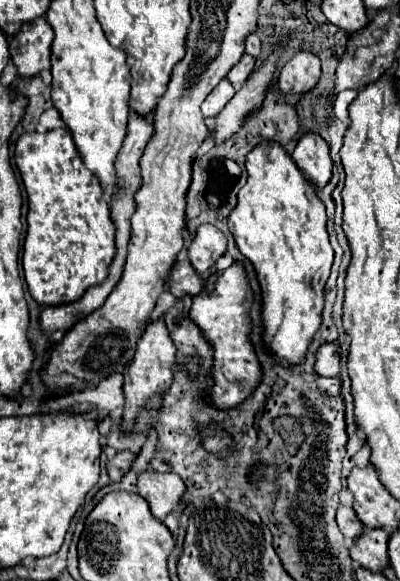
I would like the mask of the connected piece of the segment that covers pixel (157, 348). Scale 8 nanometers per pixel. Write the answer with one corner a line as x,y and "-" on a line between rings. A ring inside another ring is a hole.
158,316
156,320
150,320
144,334
140,336
136,344
136,354
124,368
124,430
130,432
134,426
134,418
140,408
144,408
146,400
152,398
156,392
166,392
172,384
172,368
176,364
176,348
172,344
172,338
166,330
164,316

